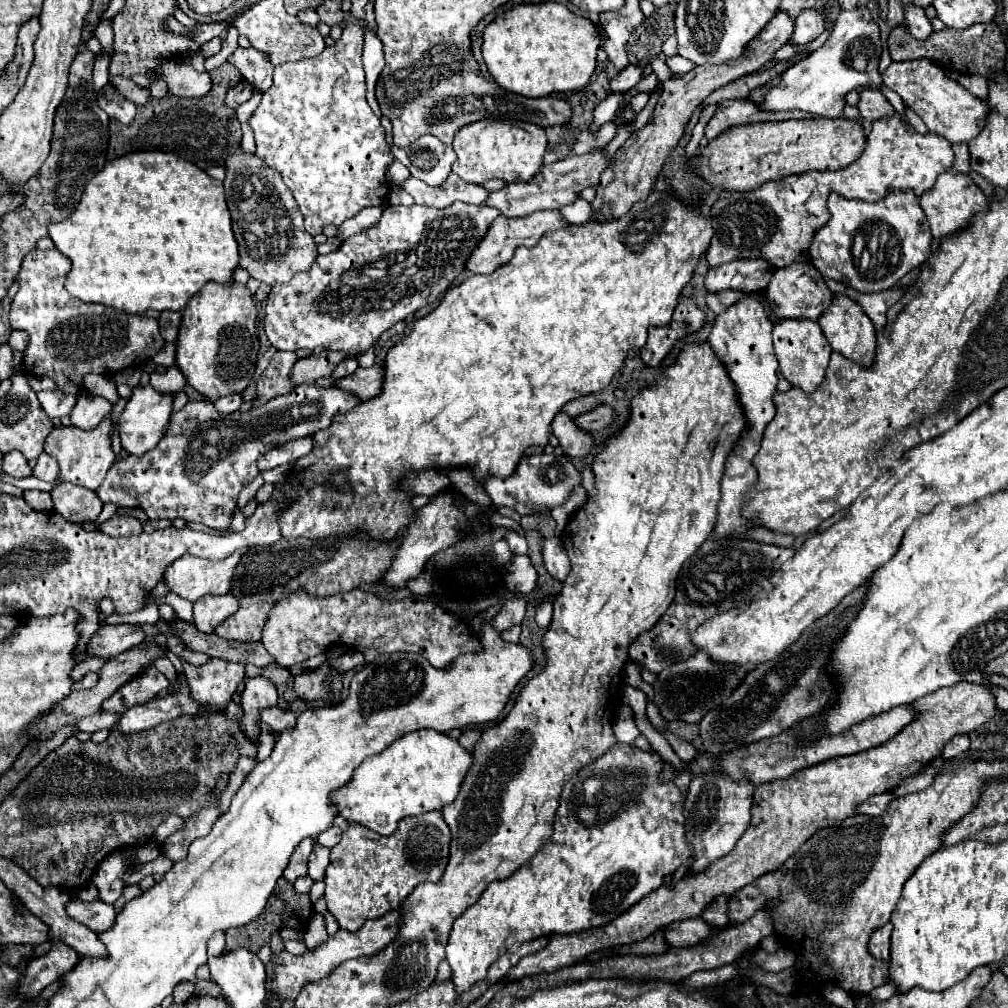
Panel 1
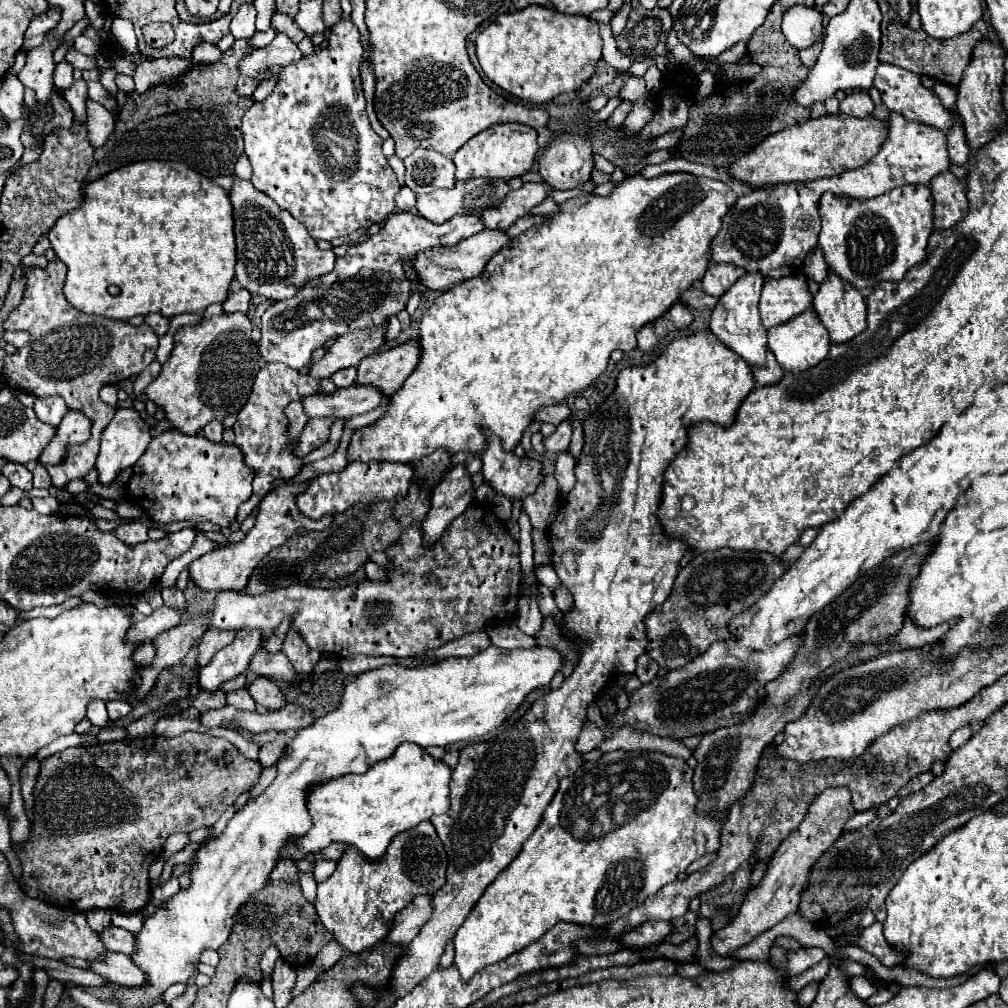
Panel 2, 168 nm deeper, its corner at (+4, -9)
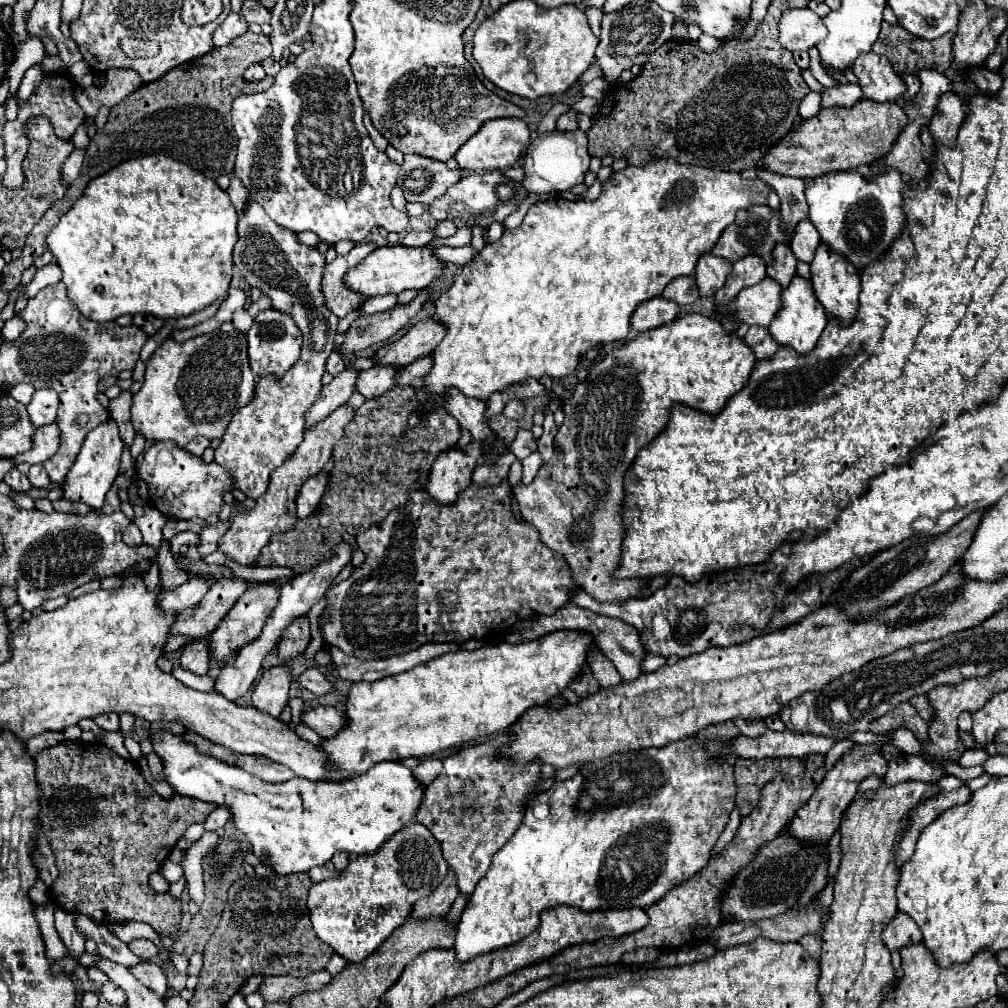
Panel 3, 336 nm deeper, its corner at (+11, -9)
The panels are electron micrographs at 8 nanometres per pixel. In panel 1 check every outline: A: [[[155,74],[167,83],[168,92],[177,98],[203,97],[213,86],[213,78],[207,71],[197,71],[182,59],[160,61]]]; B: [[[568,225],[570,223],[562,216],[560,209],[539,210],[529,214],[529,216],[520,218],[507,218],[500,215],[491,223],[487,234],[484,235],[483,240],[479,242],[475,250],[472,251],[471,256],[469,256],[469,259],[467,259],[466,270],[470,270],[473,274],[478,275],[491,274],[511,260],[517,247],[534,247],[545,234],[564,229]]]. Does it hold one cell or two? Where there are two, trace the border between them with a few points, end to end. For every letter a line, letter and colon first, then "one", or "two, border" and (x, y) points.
A: one
B: one

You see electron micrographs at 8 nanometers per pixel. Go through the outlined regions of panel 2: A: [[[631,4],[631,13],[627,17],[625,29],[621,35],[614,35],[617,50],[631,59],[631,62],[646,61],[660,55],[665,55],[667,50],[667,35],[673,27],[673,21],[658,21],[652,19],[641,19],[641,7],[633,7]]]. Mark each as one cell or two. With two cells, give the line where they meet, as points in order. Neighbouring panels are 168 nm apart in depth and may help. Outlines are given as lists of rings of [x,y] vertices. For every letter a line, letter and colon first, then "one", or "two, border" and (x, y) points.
A: one

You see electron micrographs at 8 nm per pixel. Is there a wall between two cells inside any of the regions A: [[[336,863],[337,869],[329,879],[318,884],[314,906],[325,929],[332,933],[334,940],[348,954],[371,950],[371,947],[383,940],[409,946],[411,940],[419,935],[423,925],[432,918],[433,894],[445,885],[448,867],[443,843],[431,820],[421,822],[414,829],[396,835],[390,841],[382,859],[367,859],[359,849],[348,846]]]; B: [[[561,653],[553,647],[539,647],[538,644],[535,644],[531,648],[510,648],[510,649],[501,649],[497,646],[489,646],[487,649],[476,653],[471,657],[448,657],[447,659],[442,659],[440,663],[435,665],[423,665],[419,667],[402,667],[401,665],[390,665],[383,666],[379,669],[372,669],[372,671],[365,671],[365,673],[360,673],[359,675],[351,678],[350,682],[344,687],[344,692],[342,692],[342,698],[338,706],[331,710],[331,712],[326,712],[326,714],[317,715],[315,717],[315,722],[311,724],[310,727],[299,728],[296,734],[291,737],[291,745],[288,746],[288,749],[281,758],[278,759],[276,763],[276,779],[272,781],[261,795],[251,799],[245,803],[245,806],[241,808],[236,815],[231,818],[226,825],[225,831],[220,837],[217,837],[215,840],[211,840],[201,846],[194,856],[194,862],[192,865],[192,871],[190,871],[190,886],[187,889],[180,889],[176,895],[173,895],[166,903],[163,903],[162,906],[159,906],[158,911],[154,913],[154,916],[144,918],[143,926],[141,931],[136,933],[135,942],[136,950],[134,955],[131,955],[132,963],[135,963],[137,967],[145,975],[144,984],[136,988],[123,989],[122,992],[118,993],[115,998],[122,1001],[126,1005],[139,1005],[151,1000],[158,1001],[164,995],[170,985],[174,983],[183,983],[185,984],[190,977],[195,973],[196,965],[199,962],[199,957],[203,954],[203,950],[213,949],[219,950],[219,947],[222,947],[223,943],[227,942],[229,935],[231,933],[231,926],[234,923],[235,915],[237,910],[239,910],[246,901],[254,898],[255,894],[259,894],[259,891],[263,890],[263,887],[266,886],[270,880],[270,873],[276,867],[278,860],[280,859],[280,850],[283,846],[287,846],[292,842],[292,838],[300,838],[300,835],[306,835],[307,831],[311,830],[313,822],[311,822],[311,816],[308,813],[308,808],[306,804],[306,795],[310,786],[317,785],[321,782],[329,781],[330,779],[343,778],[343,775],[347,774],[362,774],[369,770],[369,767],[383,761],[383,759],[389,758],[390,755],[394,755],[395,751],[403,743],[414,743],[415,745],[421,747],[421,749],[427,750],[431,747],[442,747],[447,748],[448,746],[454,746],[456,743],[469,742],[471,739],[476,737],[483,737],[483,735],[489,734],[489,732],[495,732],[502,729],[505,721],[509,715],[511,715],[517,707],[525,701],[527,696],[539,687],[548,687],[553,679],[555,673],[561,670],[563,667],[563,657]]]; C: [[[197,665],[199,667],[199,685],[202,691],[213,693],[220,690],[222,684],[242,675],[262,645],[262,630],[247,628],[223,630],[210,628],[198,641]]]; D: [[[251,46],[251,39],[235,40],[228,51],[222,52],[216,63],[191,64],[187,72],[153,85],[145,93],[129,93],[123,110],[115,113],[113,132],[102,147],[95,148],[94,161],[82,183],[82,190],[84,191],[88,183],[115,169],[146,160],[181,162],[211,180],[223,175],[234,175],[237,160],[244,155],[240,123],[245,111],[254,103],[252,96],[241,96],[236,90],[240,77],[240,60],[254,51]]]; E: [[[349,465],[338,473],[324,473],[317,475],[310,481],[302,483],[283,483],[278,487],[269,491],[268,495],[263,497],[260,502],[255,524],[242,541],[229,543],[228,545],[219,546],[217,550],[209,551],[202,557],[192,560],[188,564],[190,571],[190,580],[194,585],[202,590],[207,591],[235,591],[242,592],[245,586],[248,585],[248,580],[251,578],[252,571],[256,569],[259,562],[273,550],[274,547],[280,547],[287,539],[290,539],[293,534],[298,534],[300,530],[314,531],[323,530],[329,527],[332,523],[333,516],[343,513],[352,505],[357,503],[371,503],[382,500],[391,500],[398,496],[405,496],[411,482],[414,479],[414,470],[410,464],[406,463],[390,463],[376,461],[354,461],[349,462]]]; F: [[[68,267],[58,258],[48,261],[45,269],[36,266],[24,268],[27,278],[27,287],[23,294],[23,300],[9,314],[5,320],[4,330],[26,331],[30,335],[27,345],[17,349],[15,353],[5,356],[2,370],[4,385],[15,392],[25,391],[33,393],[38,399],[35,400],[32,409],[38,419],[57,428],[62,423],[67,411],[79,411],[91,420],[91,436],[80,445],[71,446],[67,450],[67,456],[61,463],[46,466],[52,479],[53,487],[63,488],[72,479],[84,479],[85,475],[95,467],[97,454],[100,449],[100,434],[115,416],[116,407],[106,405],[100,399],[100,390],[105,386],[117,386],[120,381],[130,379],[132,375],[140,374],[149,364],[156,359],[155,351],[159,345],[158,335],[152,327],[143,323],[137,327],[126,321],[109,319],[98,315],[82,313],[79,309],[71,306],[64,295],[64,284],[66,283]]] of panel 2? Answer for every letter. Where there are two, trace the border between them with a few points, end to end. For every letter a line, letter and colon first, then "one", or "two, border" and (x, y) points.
A: two, border (432, 894), (418, 894), (407, 904), (394, 917), (384, 940)
B: one
C: two, border (235, 630), (232, 640), (199, 668)
D: one
E: two, border (310, 481), (295, 498), (298, 508), (307, 517), (313, 519), (328, 515), (332, 516)
F: two, border (38, 398), (49, 394), (57, 394), (70, 410)

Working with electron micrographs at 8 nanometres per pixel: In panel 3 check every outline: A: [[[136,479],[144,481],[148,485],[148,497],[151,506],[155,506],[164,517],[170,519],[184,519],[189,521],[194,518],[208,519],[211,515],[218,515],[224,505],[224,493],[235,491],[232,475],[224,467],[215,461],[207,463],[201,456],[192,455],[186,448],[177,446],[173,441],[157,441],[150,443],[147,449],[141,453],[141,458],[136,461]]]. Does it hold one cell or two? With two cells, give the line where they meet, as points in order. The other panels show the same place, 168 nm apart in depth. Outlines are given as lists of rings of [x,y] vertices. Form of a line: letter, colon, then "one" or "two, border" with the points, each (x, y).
A: one

